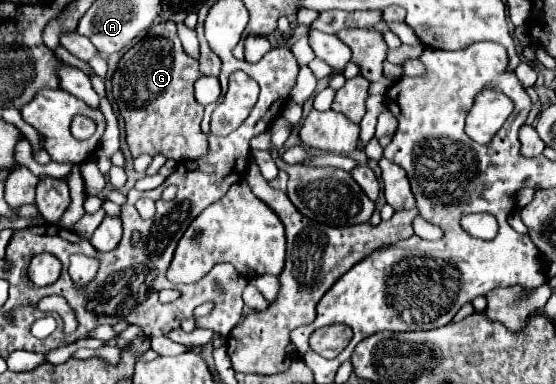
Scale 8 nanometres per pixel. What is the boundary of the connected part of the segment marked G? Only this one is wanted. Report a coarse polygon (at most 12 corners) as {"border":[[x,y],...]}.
{"border":[[176,22],[120,60],[112,94],[132,158],[208,150],[198,60]]}

